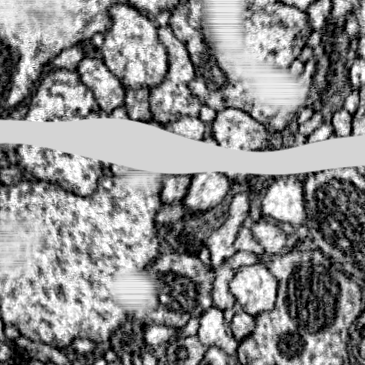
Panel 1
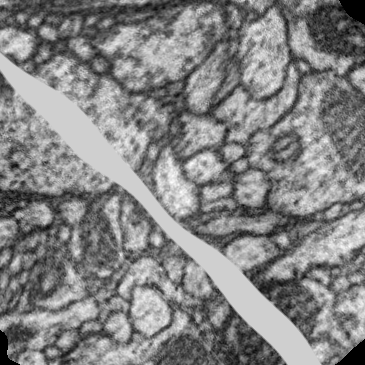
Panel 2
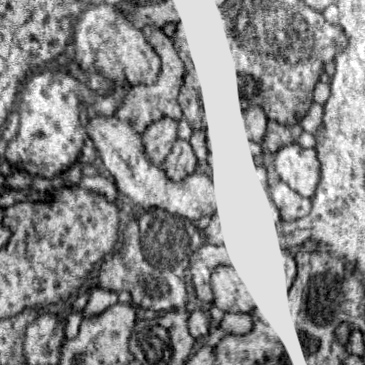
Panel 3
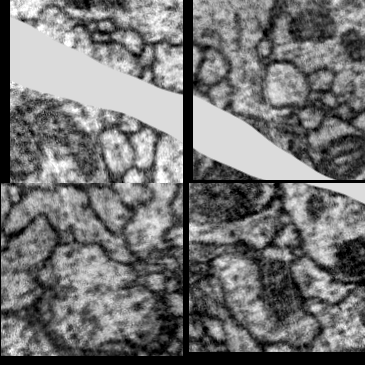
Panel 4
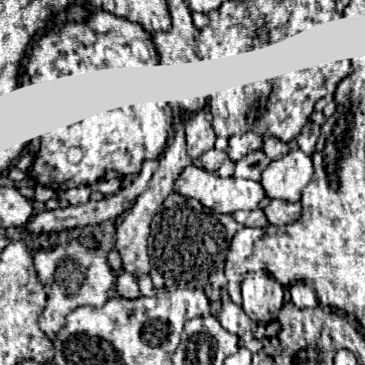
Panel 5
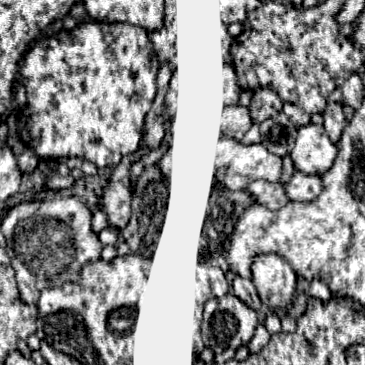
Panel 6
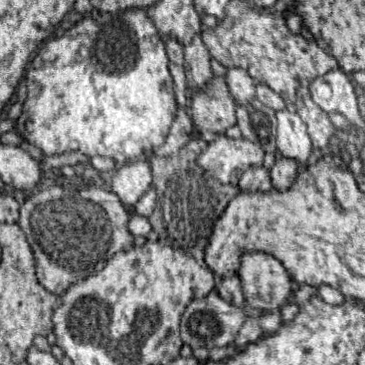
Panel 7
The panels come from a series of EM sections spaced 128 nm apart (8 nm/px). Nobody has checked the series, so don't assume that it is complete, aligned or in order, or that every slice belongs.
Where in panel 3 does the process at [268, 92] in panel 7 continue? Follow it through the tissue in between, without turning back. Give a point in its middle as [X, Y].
[278, 135]

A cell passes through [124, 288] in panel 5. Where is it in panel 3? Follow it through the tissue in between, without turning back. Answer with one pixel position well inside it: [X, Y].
[99, 300]

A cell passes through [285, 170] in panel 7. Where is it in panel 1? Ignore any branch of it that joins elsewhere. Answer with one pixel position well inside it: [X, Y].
[272, 237]

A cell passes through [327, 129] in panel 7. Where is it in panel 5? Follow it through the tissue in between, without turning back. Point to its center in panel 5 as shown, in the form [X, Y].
[308, 138]

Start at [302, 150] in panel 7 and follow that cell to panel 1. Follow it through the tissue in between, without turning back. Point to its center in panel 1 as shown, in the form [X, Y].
[284, 202]

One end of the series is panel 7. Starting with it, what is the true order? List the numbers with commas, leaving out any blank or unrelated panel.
7, 6, 5, 4, 3, 2, 1

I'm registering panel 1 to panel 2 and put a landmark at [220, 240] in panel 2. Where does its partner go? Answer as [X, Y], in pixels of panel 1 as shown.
[258, 203]

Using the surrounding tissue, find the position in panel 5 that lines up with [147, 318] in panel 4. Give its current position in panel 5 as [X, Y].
[64, 170]

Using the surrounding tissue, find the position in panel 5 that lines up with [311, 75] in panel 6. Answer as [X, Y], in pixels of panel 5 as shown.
[294, 91]

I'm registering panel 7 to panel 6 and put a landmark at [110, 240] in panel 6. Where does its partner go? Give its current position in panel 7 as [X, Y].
[134, 236]

